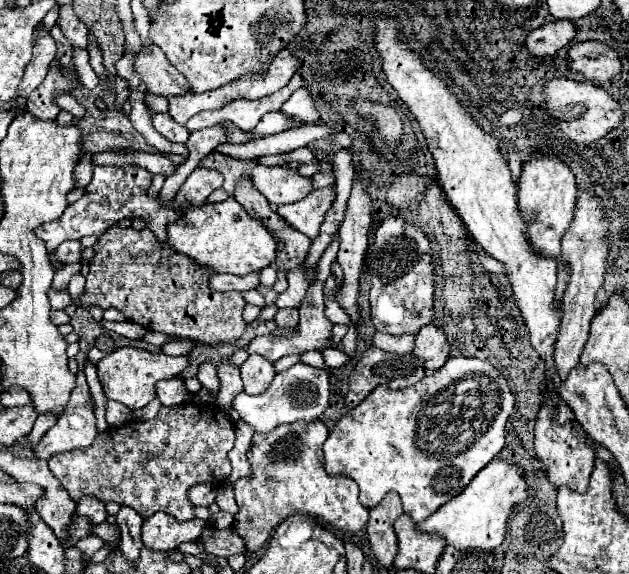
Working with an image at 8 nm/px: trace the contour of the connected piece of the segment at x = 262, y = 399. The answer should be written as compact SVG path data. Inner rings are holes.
M294 364L292 368L276 374L272 384L262 394L248 396L242 392L232 400L232 406L240 414L240 418L254 428L256 434L262 434L262 432L272 432L278 424L288 424L298 420L314 422L328 408L328 396L330 396L330 380L326 370L308 364Z

